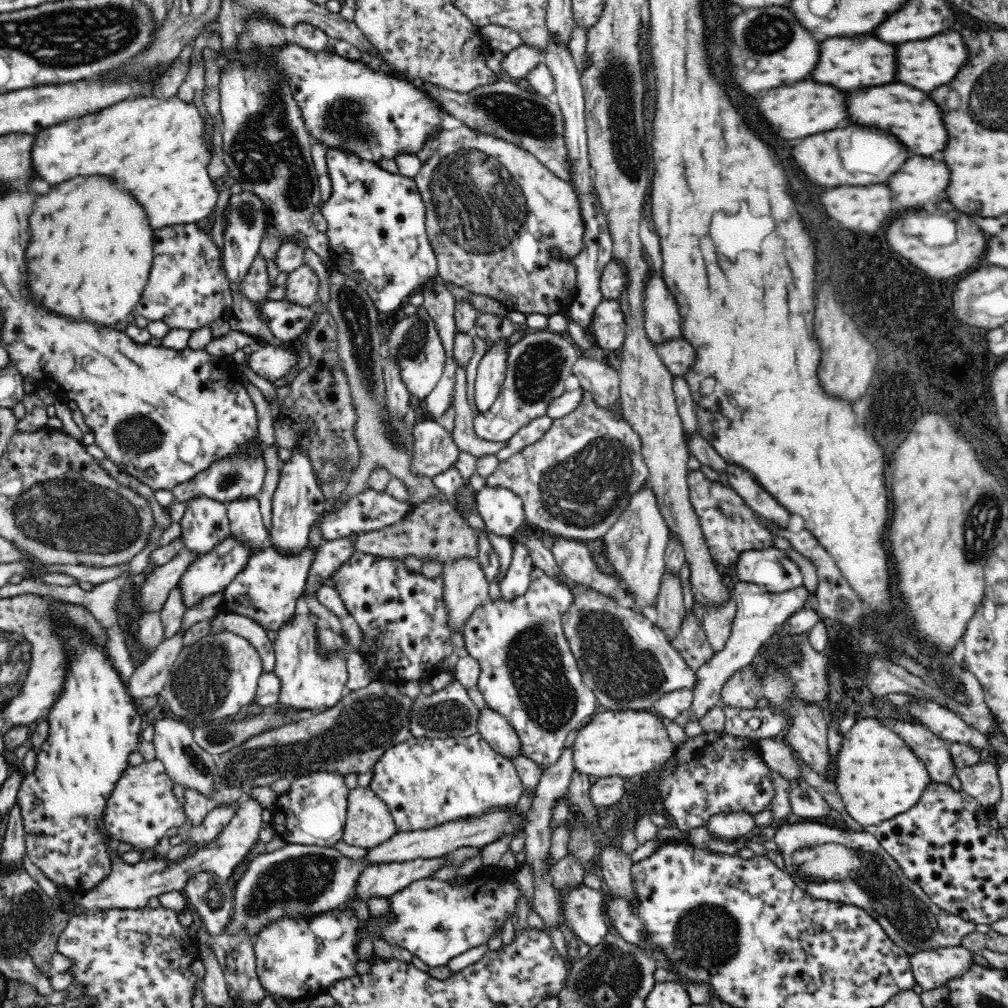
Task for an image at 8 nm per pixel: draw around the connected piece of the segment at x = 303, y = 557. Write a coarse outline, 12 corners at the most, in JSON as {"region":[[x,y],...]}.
{"region":[[272,546],[223,590],[221,611],[277,633],[295,615],[310,562]]}

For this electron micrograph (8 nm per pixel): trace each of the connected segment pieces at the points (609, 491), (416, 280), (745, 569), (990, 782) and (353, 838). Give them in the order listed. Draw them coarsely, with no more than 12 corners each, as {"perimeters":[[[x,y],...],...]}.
{"perimeters":[[[590,391],[488,487],[599,540],[648,482],[638,433]],[[328,146],[334,267],[379,312],[437,275],[416,181]],[[782,549],[744,551],[734,574],[771,593],[803,585]],[[992,763],[955,773],[962,790],[983,805],[1001,799],[1001,783]],[[368,787],[349,790],[342,841],[372,849],[396,834]]]}

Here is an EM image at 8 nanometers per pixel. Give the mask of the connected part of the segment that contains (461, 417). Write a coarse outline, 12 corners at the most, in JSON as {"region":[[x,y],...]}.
{"region":[[457,364],[454,442],[474,456],[504,443],[480,440],[466,397],[466,370]]}

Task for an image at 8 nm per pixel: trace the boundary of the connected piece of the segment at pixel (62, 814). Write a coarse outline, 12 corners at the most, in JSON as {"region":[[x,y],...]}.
{"region":[[50,612],[66,676],[17,793],[27,857],[110,874],[102,812],[142,741],[105,648]]}

